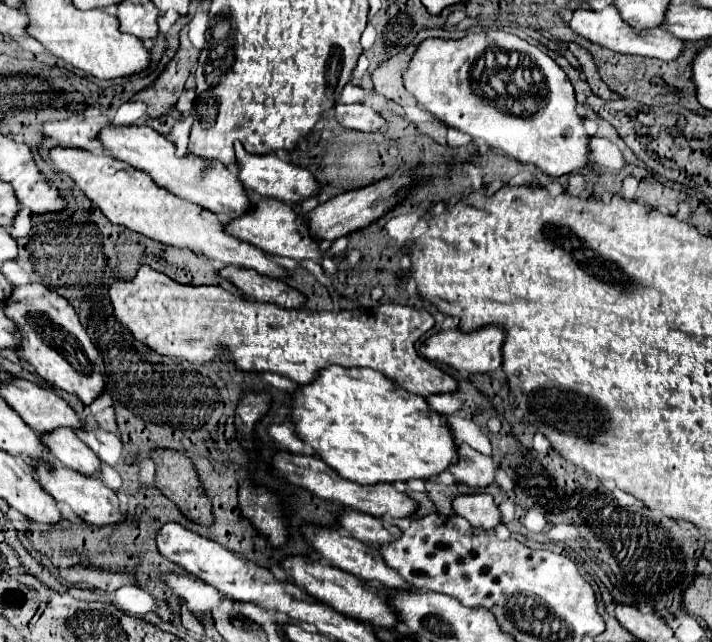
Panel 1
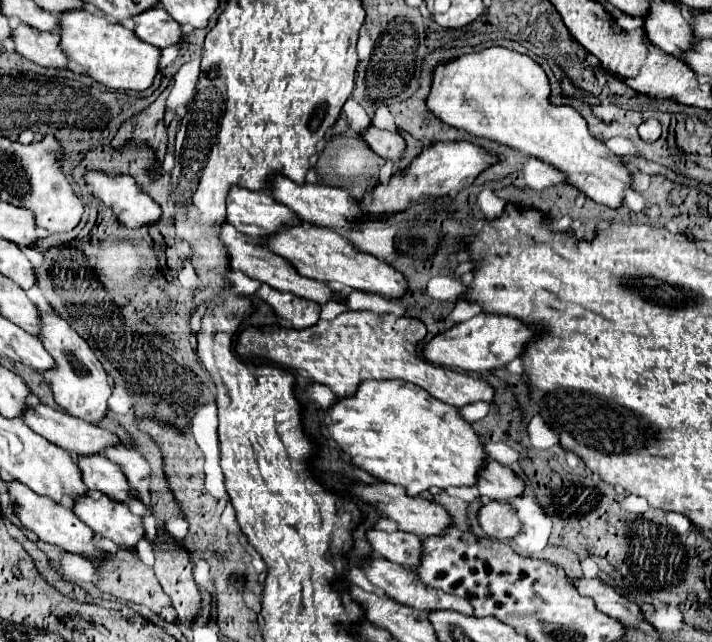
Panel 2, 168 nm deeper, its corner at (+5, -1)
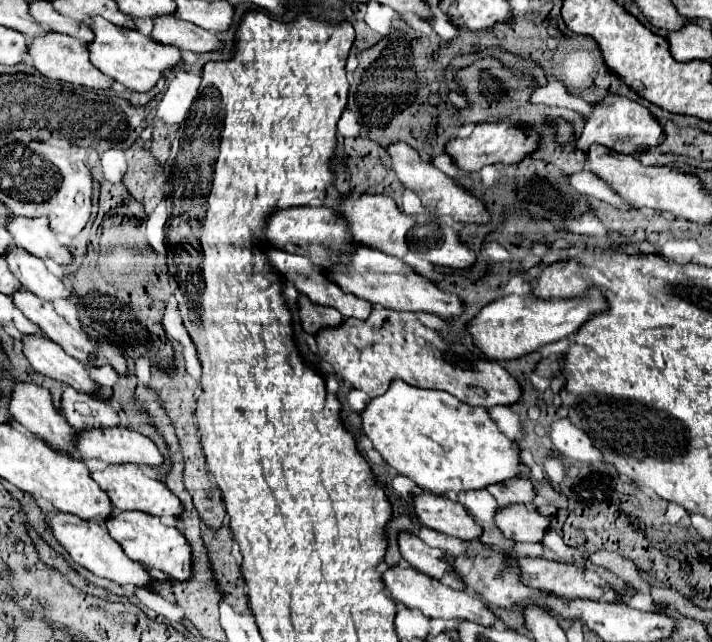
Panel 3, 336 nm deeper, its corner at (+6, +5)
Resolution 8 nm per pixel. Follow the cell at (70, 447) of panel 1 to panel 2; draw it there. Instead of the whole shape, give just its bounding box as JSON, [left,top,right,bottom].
[78,454,132,500]

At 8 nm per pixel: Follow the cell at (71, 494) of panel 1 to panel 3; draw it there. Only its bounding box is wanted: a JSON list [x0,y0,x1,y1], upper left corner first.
[105,512,193,582]

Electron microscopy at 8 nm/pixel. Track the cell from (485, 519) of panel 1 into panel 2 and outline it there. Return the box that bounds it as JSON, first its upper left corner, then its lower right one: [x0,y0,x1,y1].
[478,502,520,540]

